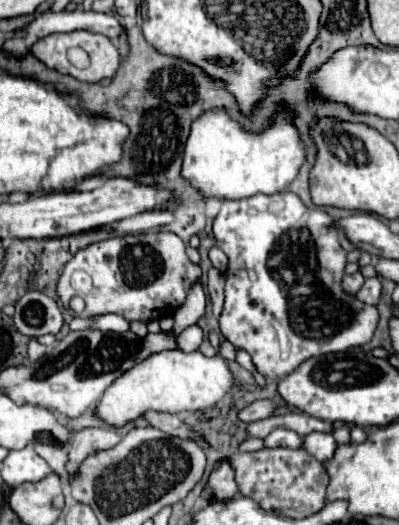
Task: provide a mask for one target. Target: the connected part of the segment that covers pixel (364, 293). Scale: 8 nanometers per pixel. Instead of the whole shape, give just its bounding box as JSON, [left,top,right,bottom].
[356,277,380,305]

